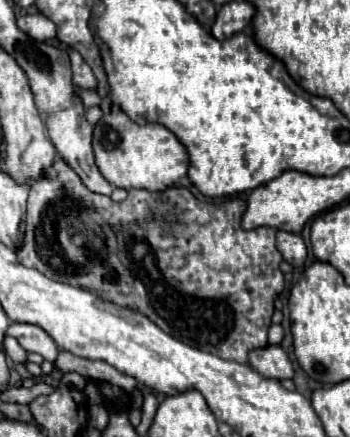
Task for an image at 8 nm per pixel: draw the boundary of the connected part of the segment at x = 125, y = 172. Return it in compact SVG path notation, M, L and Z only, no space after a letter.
M109 112L95 124L93 134L95 162L101 174L117 188L143 188L149 192L163 192L189 170L187 148L179 138L161 124L137 124L125 112Z

